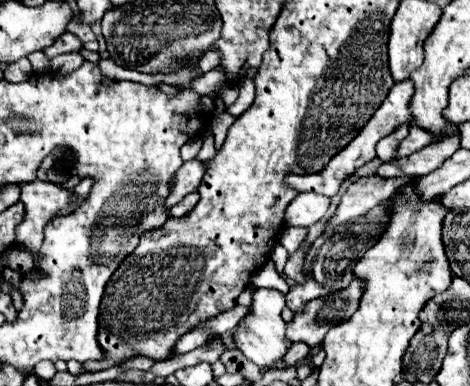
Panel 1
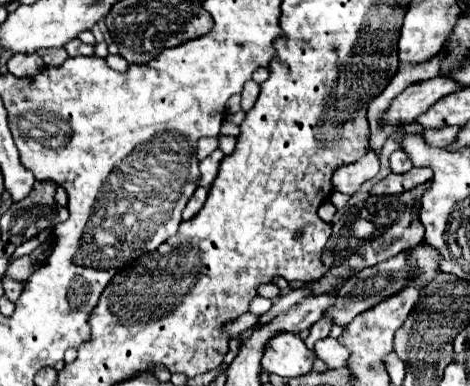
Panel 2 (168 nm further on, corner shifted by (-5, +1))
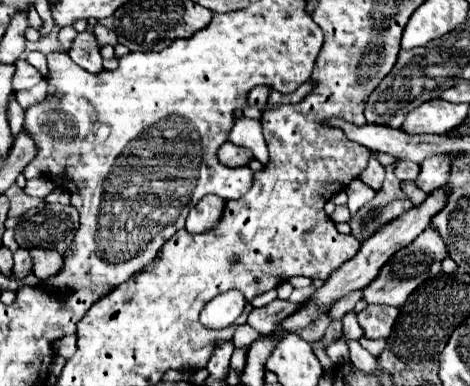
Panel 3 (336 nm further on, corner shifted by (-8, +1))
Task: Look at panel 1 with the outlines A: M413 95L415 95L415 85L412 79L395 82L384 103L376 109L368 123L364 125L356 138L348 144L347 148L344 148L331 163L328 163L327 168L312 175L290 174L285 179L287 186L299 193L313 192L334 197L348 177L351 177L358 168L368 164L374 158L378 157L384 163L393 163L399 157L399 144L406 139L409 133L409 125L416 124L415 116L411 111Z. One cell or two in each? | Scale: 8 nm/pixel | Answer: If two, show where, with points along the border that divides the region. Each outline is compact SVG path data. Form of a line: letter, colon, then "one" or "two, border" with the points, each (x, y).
A: two, border (408, 125), (399, 125), (385, 135), (375, 146), (377, 156)

